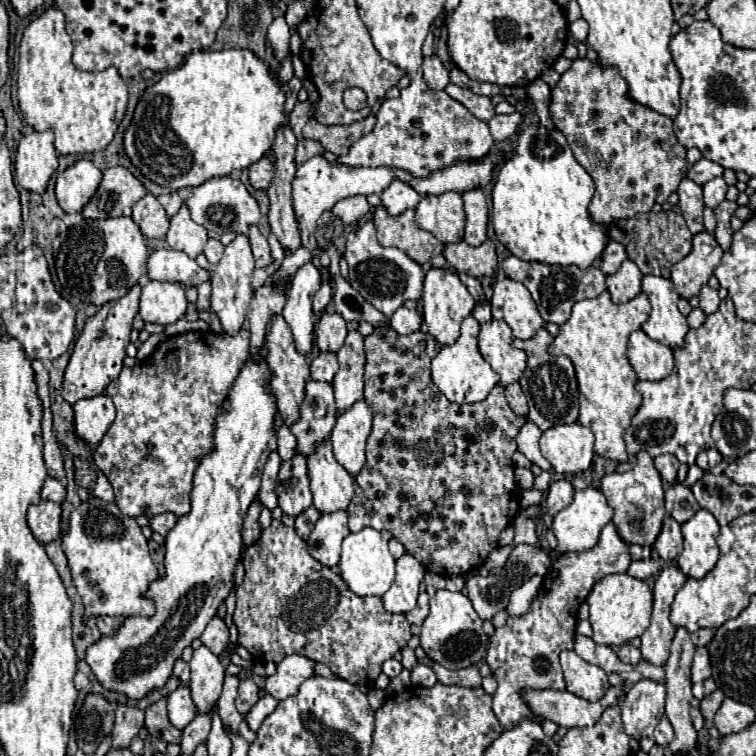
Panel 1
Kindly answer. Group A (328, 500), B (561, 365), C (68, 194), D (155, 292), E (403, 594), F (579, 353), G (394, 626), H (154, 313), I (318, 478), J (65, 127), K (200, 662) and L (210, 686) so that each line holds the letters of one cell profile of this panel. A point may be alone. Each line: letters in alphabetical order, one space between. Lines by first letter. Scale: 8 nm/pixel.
A I
B
C
D H
E
F
G
J
K L

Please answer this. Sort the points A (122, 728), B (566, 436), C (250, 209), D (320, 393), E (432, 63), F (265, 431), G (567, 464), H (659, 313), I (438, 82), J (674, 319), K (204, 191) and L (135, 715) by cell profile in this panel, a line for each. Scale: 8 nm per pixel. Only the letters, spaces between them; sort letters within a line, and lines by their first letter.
A L
B G
C K
D
E I
F
H J

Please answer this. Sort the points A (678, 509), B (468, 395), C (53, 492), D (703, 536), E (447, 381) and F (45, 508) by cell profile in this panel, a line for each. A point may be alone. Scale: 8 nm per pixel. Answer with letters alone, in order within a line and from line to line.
A
B E
C
D
F

